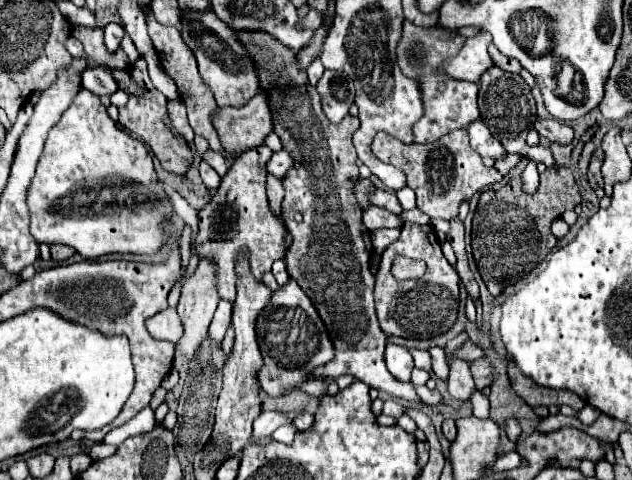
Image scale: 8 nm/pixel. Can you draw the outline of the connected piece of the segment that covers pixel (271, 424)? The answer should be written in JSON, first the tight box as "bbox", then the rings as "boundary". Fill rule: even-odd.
{"bbox":[253,410,291,438],"boundary":[[[267,410],[267,412],[261,412],[253,424],[253,438],[259,438],[259,436],[271,436],[281,424],[285,422],[291,422],[291,418],[285,414],[285,412],[279,412],[279,410]]]}

